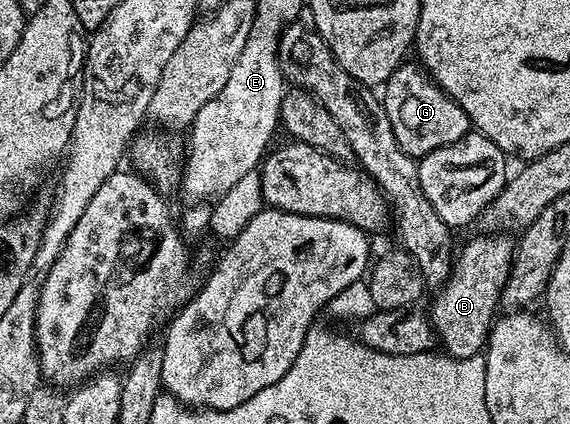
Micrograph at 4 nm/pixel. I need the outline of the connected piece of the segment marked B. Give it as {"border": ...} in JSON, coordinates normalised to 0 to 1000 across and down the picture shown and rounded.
{"border":[[[839,550],[837,557],[814,585],[805,585],[798,604],[793,651],[779,667],[779,675],[763,689],[765,708],[754,726],[756,764],[768,792],[768,809],[784,835],[800,847],[816,847],[844,835],[856,807],[856,785],[863,778],[865,762],[874,750],[874,731],[879,722],[877,703],[884,689],[884,675],[891,660],[891,646],[898,632],[898,604],[902,599],[902,564],[891,550]]]}

